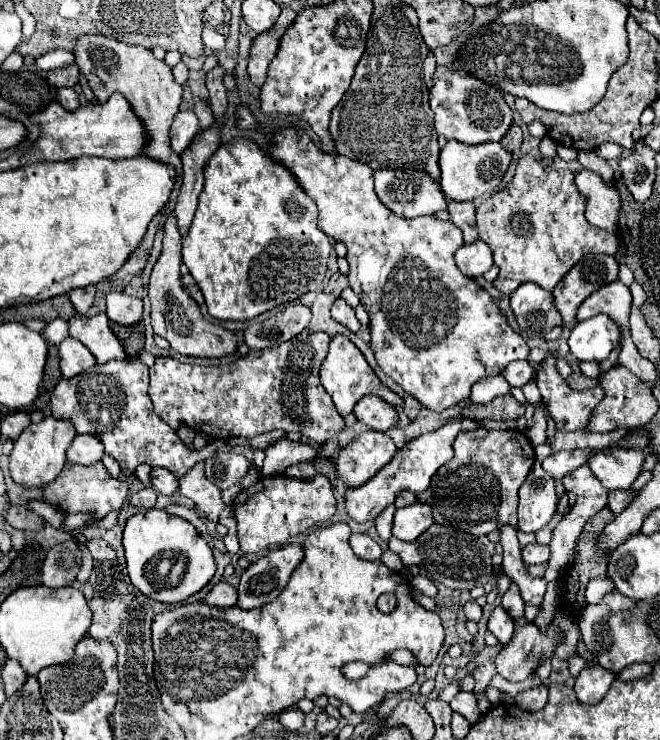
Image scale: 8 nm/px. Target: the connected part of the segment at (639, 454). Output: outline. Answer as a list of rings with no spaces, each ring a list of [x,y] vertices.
[[[601,450],[587,464],[607,490],[627,490],[643,470],[643,450]]]

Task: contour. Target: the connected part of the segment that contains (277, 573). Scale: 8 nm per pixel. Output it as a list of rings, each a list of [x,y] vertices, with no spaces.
[[[285,544],[253,562],[241,574],[237,606],[251,610],[261,608],[267,602],[275,600],[287,586],[293,570],[301,564],[303,558],[305,558],[303,546]]]

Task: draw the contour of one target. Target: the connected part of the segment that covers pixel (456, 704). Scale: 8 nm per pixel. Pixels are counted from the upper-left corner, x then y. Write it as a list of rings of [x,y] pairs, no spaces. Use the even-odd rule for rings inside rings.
[[[459,692],[453,700],[451,700],[451,710],[461,714],[469,724],[479,722],[479,718],[483,716],[483,712],[477,706],[477,698],[473,696],[473,692]]]

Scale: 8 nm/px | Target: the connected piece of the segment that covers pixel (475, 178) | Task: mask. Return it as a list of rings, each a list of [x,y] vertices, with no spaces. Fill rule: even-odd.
[[[449,140],[439,154],[439,168],[441,168],[441,190],[447,198],[463,202],[463,200],[475,200],[491,190],[495,190],[501,182],[501,178],[507,172],[507,166],[511,162],[511,154],[501,148],[497,142],[487,142],[487,144],[461,144],[455,140]]]

